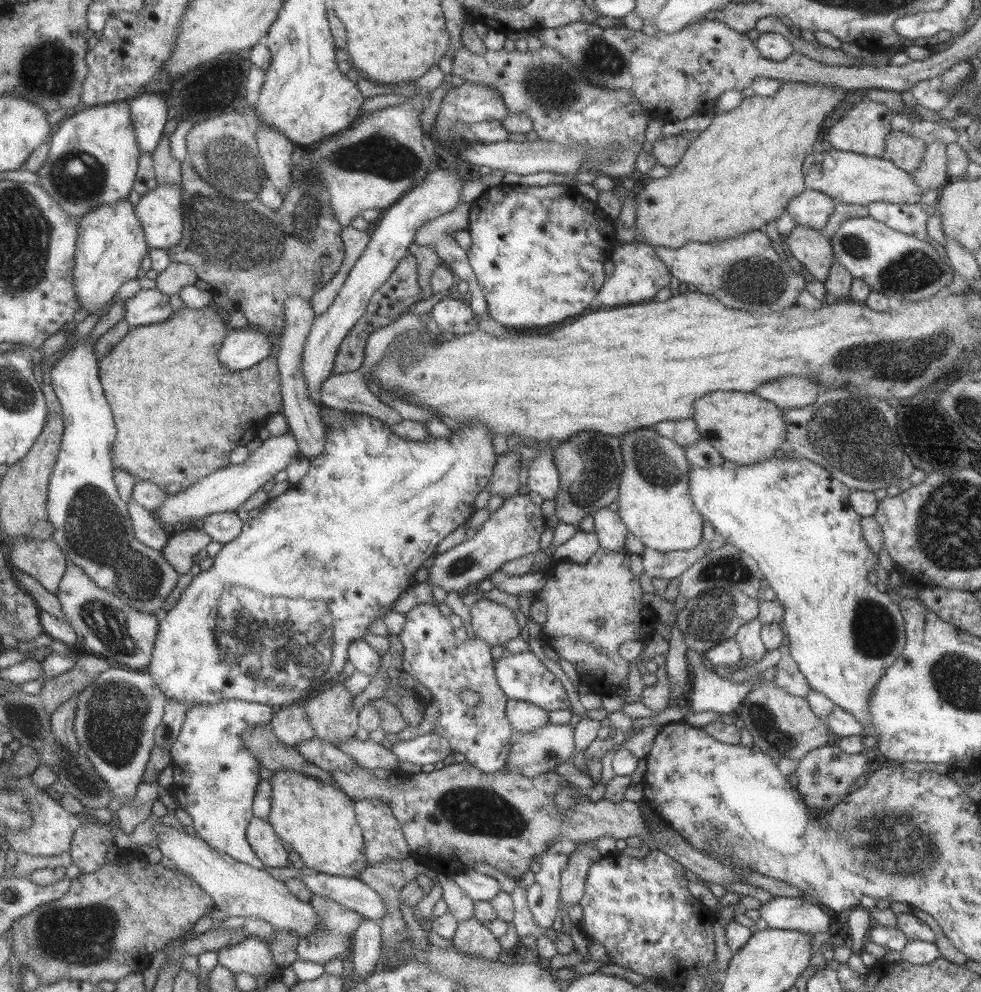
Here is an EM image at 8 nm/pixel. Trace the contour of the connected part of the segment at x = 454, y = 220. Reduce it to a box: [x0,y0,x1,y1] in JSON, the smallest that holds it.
[413,202,487,316]

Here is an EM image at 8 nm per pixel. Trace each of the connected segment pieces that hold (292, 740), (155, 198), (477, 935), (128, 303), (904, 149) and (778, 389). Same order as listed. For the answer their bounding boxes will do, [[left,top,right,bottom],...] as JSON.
[[269,702,314,747],[135,184,181,250],[452,918,502,960],[124,289,172,327],[885,130,926,172],[755,376,819,409]]

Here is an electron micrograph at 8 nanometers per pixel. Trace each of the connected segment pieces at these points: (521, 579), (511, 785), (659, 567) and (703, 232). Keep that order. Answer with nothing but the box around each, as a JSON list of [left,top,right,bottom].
[[488,570,546,596],[329,761,648,881],[639,545,709,579],[633,80,847,248]]

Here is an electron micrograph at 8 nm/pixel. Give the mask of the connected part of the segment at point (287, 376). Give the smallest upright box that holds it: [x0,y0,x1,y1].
[274,294,325,460]

